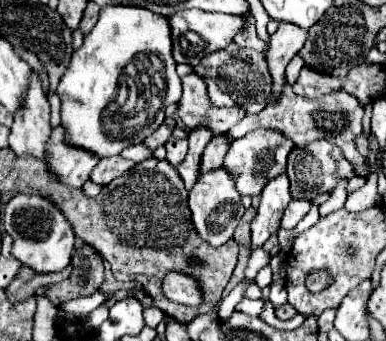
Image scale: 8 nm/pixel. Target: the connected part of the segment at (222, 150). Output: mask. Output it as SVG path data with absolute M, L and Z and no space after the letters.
M214 136L210 144L206 146L206 152L202 156L202 172L208 172L210 168L220 168L224 162L224 156L230 148L232 140L226 136Z

